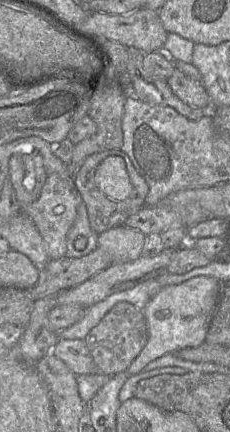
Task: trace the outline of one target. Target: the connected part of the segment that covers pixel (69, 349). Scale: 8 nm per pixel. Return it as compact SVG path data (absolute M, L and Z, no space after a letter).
M58 338L51 353L62 360L75 375L97 373L94 360L82 339Z

